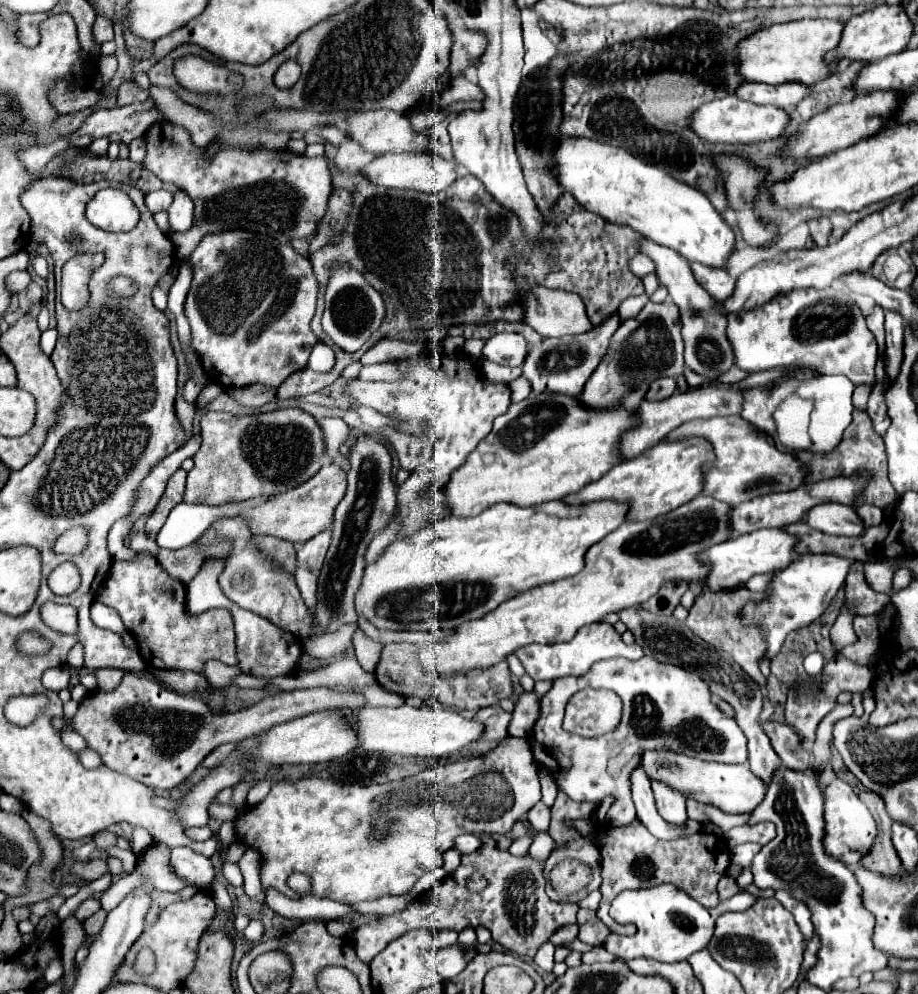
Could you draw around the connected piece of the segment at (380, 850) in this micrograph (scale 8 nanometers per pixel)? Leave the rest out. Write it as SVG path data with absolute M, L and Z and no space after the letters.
M507 738L493 750L469 762L455 762L447 766L433 766L433 774L415 774L399 782L385 784L341 784L331 778L301 778L295 782L283 780L273 784L269 796L253 806L249 812L241 812L235 818L235 832L239 842L255 848L261 854L261 896L265 898L269 888L285 894L287 898L299 898L287 886L287 878L293 872L305 872L313 878L313 892L321 898L357 904L363 900L375 900L381 896L401 896L413 888L413 884L435 868L443 866L443 854L455 846L455 838L461 834L509 834L513 824L519 822L539 800L539 766L529 752L529 740Z

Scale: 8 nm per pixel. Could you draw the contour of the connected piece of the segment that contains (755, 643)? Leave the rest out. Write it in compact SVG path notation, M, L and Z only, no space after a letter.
M735 588L735 590L719 590L719 592L711 592L711 590L703 590L697 598L695 604L689 610L687 616L687 626L693 630L695 636L703 638L705 642L713 644L719 650L725 650L731 654L731 658L757 682L757 684L765 684L765 676L759 672L757 662L763 658L765 652L765 642L761 642L761 638L757 638L757 630L745 630L745 626L741 626L741 622L737 622L737 608L741 608L745 602L753 600L753 598L761 598L761 594L753 594L747 588Z

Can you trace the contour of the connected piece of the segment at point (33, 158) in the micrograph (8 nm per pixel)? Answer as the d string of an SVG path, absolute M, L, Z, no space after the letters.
M59 138L59 140L55 140L55 144L33 146L31 150L25 150L21 154L21 160L23 160L25 168L29 170L29 174L33 178L41 178L43 176L43 166L53 158L55 150L65 150L65 148L69 148L69 142L65 138Z

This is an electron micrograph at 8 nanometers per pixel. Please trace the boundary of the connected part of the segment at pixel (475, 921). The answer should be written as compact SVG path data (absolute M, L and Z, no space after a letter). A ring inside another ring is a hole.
M483 838L483 848L479 852L465 854L461 866L453 874L425 892L419 900L413 900L403 912L377 916L359 926L353 934L353 944L357 956L363 962L371 962L373 956L377 956L389 942L417 928L429 928L431 932L461 932L463 928L485 926L493 934L493 940L507 950L521 956L533 956L557 928L577 922L577 910L577 904L549 900L549 896L545 894L543 862L537 862L537 866L533 866L533 862L529 862L529 858L525 856L515 858L509 852L497 852L495 840ZM475 872L479 872L487 880L487 888L483 888L481 892L471 892L467 888L467 880Z

